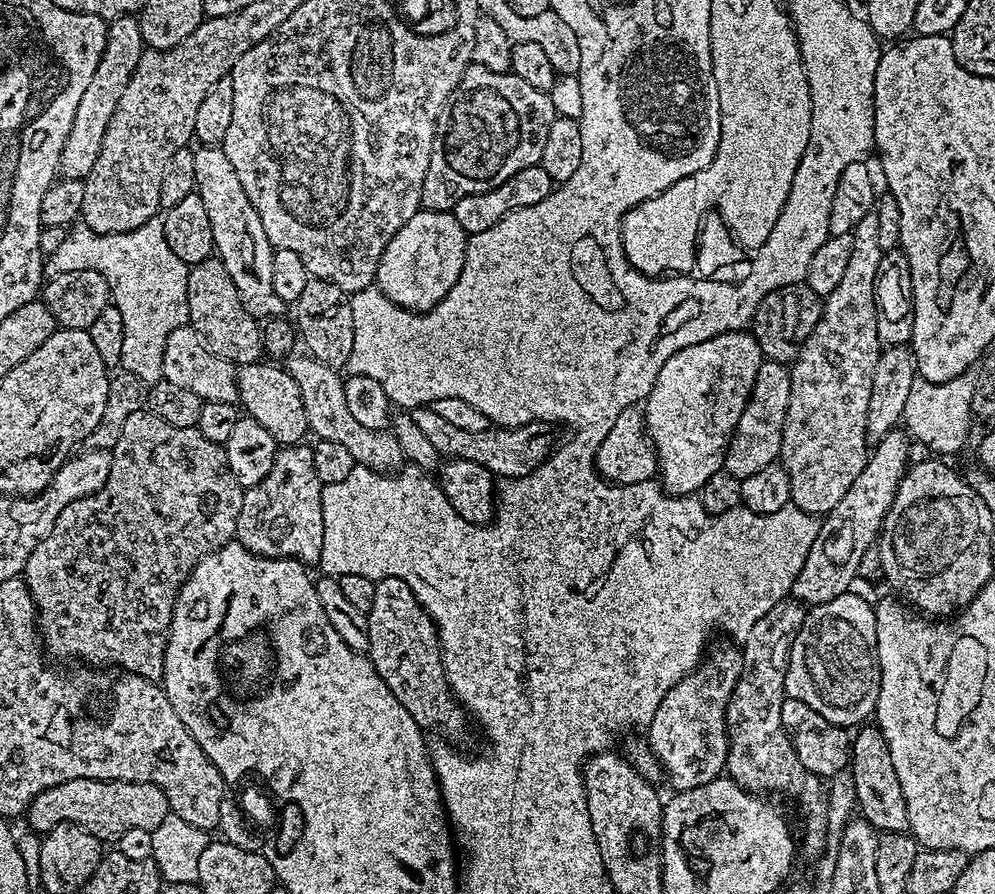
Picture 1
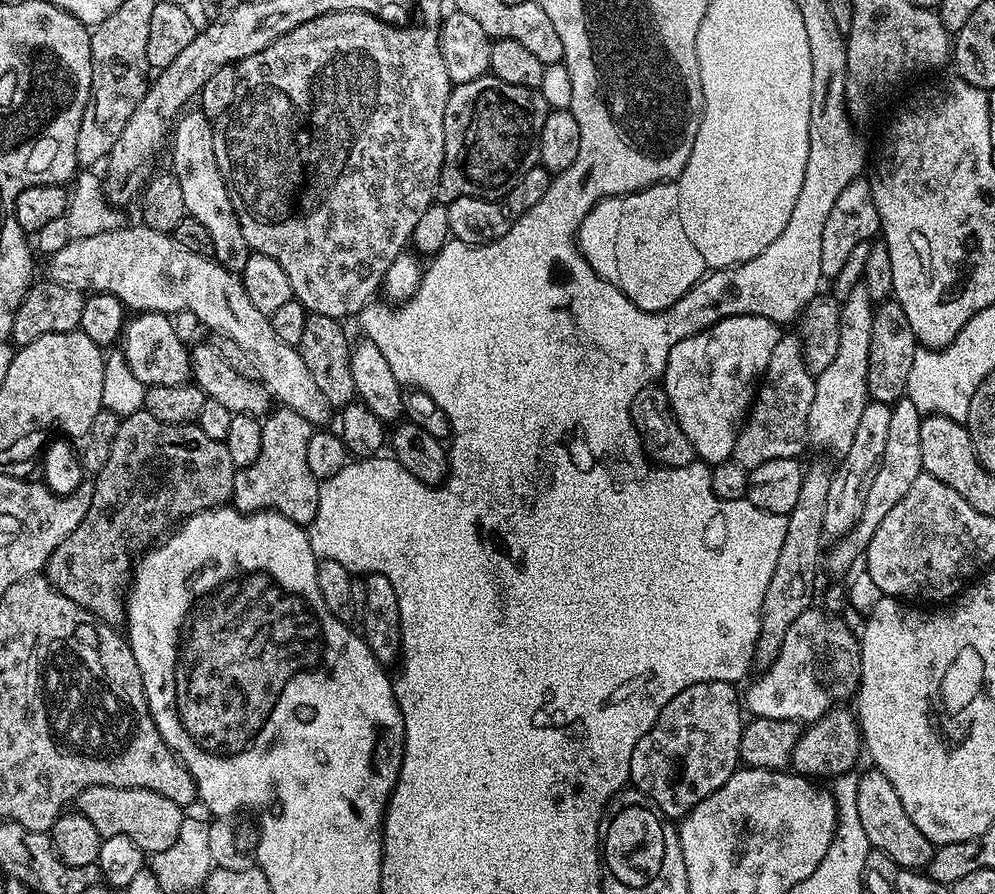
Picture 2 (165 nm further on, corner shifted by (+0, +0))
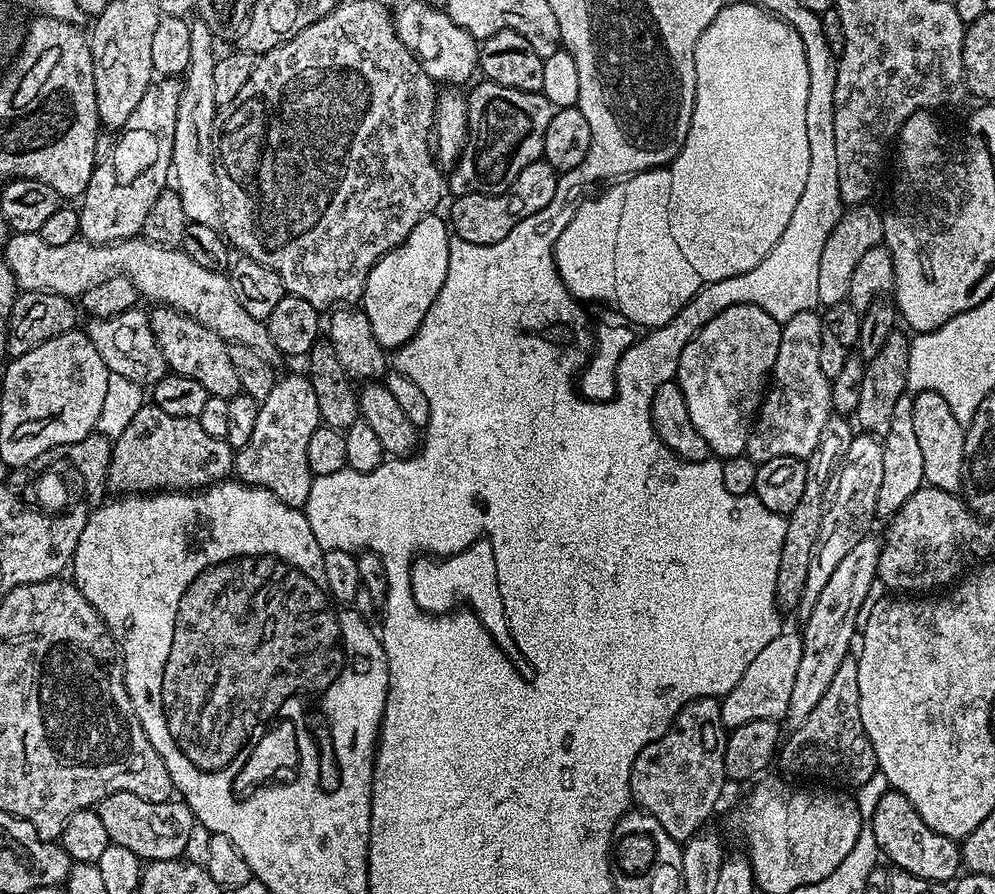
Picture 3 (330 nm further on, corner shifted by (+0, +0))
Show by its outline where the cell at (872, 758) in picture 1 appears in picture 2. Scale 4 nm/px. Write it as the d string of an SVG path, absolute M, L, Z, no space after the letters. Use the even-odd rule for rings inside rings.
M874 760L863 761L860 765L860 773L854 781L854 795L858 814L862 814L862 822L866 822L866 830L869 837L876 844L886 846L886 850L892 850L898 858L905 862L919 862L926 855L926 845L922 838L922 830L914 826L914 818L910 818L910 810L902 806L902 794L897 793L889 774Z

